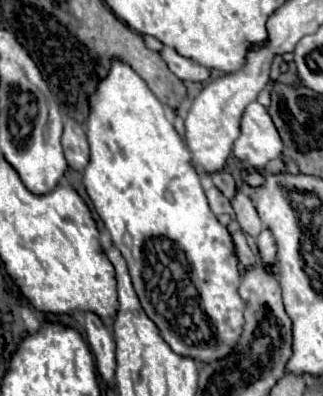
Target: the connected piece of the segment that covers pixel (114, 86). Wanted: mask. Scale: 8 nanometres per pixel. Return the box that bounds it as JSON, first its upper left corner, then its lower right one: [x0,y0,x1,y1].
[84,59,246,363]

